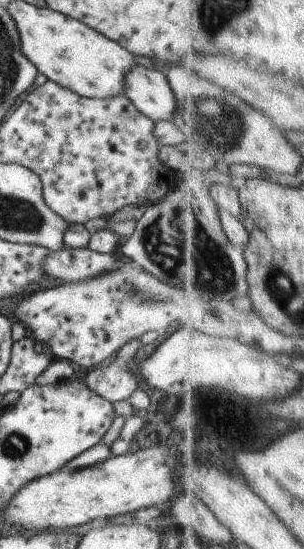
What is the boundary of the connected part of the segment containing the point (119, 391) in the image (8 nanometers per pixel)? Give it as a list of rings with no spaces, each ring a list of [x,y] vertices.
[[[127,342],[110,365],[89,370],[84,384],[111,403],[127,400],[137,387],[143,386],[136,371],[139,365],[139,361],[135,361],[138,342]]]

